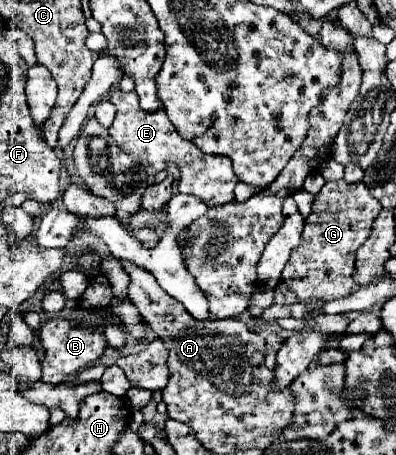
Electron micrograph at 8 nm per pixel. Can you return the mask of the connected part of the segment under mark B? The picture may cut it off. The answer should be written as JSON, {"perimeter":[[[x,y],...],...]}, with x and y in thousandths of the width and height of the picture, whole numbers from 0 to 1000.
{"perimeter":[[[157,699],[121,703],[101,725],[101,747],[106,747],[106,760],[116,765],[116,787],[106,796],[106,840],[121,840],[121,844],[167,840],[177,822],[247,791],[268,760],[268,743],[250,727],[237,727],[232,716]]]}

